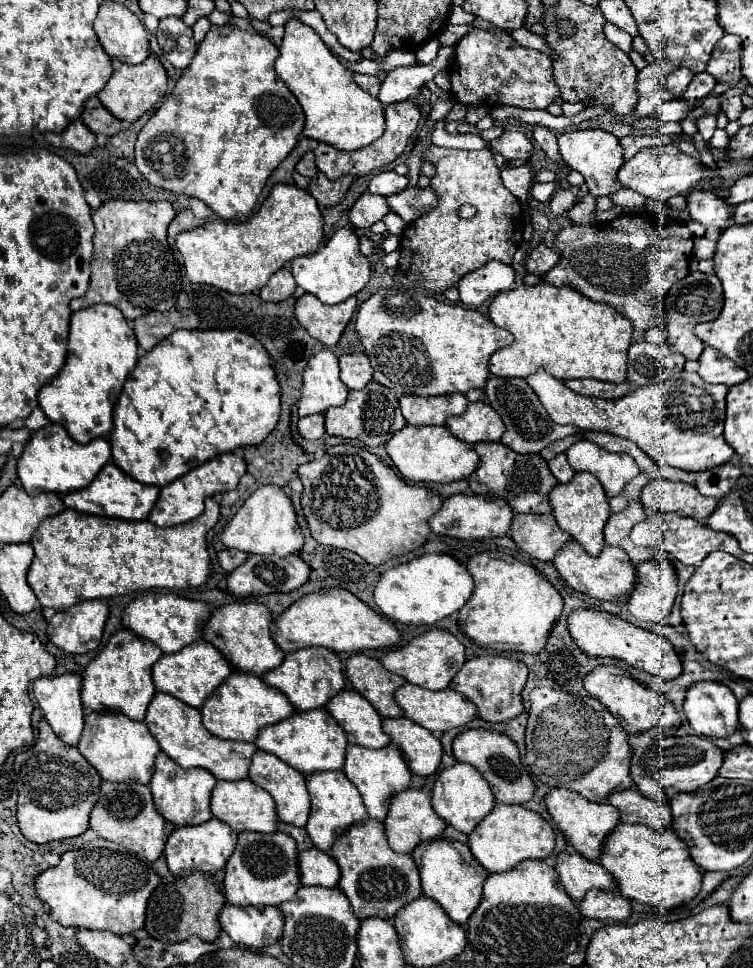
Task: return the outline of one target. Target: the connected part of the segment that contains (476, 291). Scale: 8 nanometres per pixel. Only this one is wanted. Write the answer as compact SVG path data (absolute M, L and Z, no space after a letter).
M492 260L482 268L468 272L458 282L460 300L466 306L480 306L490 296L510 290L512 282L514 282L514 268Z

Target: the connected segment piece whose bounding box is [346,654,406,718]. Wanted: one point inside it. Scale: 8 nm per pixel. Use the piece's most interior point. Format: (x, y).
(377, 685)

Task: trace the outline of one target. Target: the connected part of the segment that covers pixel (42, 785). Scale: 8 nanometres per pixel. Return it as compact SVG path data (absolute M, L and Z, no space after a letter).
M46 720L38 724L38 738L32 748L16 754L14 762L18 788L18 826L26 840L46 844L80 836L88 828L88 816L96 804L102 778L86 762L76 746L64 744L48 726Z

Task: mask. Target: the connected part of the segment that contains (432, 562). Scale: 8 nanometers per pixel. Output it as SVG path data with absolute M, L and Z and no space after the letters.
M424 554L386 570L374 588L374 602L390 620L414 626L434 626L442 618L458 612L472 596L472 590L474 582L464 564L448 554Z

